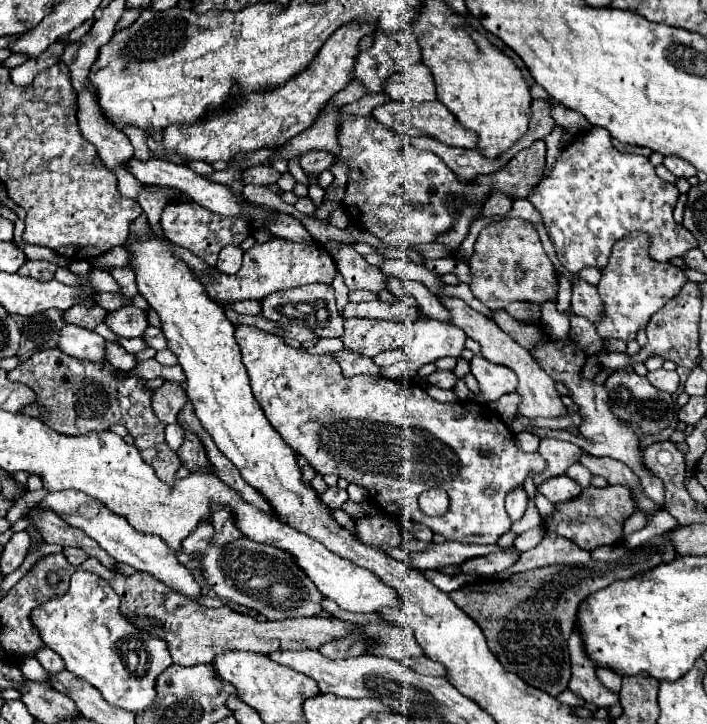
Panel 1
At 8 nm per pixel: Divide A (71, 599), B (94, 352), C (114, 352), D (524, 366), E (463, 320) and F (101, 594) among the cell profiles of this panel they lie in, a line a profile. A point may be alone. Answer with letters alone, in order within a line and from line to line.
A F
B
C
D E

